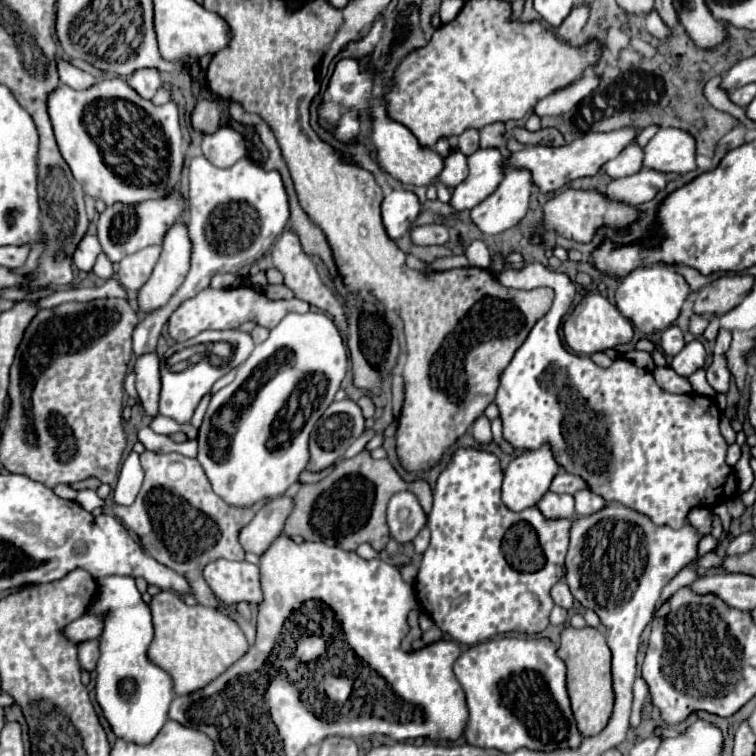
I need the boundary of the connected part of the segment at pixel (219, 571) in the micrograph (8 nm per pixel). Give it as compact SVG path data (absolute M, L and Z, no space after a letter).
M211 561L203 569L203 577L217 599L223 605L231 607L239 601L261 603L261 585L259 585L259 567L247 561Z

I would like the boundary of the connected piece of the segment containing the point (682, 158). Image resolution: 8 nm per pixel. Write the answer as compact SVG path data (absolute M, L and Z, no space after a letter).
M659 129L643 151L643 167L647 169L677 175L695 169L695 141L687 131Z

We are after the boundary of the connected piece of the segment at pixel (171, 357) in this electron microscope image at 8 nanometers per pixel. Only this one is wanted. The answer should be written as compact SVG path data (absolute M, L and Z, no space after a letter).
M237 329L203 331L195 339L169 347L161 359L161 415L171 417L177 423L187 423L193 417L193 411L199 405L201 397L211 391L213 383L225 373L229 373L233 367L241 365L251 355L253 347L255 343L251 335L241 333Z

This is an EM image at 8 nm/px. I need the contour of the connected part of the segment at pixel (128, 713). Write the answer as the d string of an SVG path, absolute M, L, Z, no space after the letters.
M127 575L99 579L99 599L89 611L105 613L105 629L99 637L101 657L95 677L95 697L103 717L119 739L147 745L167 723L167 711L175 697L171 675L147 659L147 647L153 639L151 611L147 603L143 603L133 577Z

